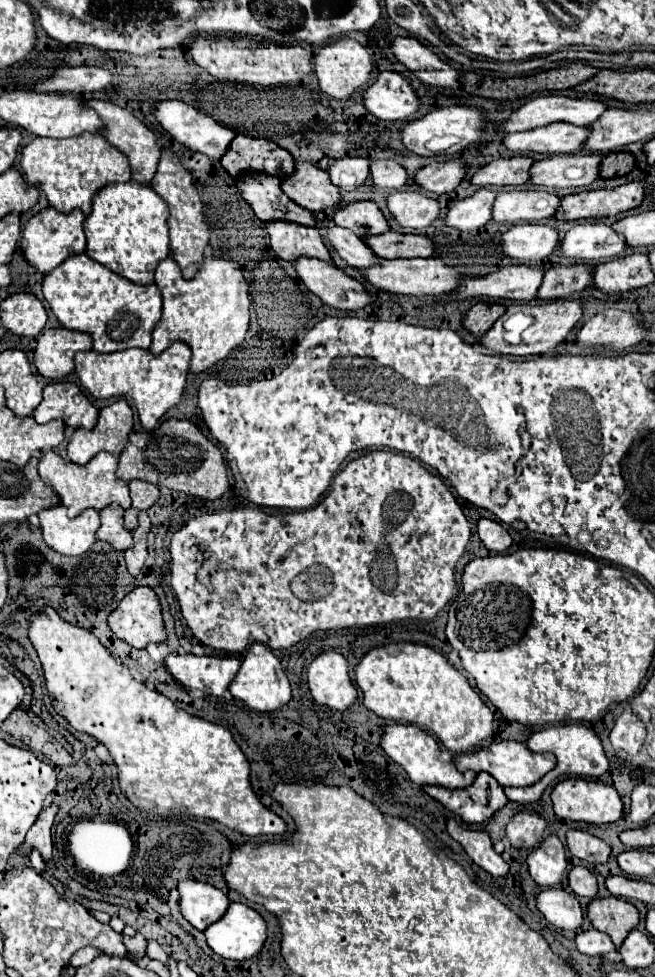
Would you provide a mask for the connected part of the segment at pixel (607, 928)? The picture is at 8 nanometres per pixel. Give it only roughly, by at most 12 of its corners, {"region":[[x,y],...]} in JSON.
{"region":[[594,898],[592,926],[616,948],[638,926],[638,910],[622,898]]}

